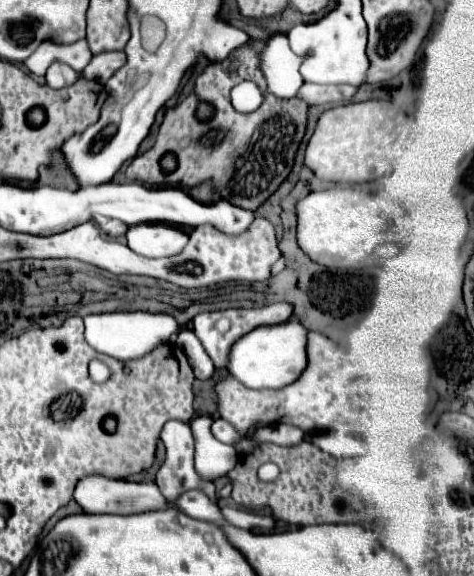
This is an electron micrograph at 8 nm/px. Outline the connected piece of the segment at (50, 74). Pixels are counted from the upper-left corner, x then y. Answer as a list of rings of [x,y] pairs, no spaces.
[[[61,61],[51,63],[51,67],[47,69],[47,85],[53,87],[53,89],[67,87],[67,85],[75,83],[75,79],[77,79],[77,73],[69,65],[65,65]]]

